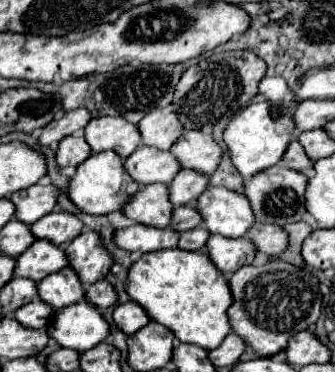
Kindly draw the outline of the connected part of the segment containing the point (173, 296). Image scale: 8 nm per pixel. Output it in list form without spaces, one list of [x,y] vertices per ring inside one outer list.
[[[175,247],[145,253],[131,265],[127,277],[129,297],[137,301],[153,321],[171,329],[181,343],[193,343],[211,351],[233,331],[227,315],[231,303],[229,279],[209,261],[205,251],[181,251]]]

